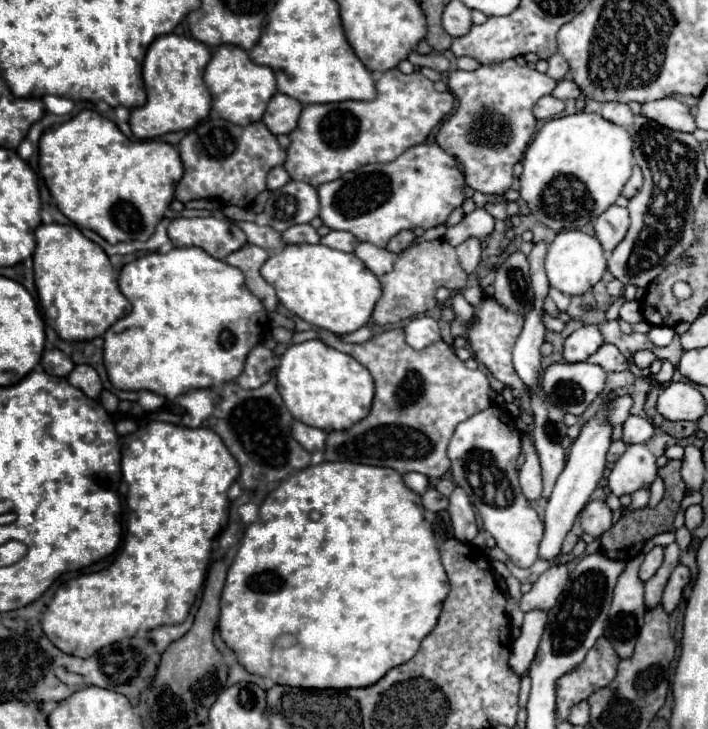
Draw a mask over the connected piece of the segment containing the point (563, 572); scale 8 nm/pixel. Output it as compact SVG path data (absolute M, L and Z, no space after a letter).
M566 565L550 567L546 573L540 575L540 579L532 585L532 589L520 597L520 609L524 613L534 609L550 611L556 605L556 599L560 597L566 581L568 581Z

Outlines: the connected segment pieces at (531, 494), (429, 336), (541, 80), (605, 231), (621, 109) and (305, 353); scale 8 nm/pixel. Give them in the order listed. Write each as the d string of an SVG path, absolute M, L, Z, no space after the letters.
M528 433L522 435L522 453L524 453L524 465L520 469L520 487L524 497L528 501L534 501L542 493L542 473L540 473L538 453Z
M422 315L422 317L414 317L408 325L406 325L406 343L414 349L424 349L432 343L436 343L440 339L440 327L438 321Z
M514 59L478 65L474 71L450 71L448 89L458 99L458 107L440 125L436 143L456 159L468 187L484 195L502 195L512 187L512 169L536 135L532 107L540 97L552 93L554 85L556 81L546 73L518 65Z
M612 205L596 219L594 225L596 225L598 241L602 243L604 251L610 253L624 239L626 231L628 231L628 225L630 225L628 209Z
M604 103L600 115L616 125L622 125L622 127L630 127L634 123L634 113L632 109L626 105L626 103Z
M320 339L288 345L276 369L276 381L292 417L324 431L348 429L358 423L366 413L370 413L374 399L374 381L368 369L354 361L354 357L324 345Z

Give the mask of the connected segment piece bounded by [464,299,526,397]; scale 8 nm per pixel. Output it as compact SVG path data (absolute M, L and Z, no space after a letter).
M482 299L482 305L476 307L476 313L474 313L480 321L478 325L466 329L466 339L472 343L472 351L474 351L474 357L484 363L490 373L502 381L506 387L512 389L514 397L520 397L524 391L526 391L526 385L520 381L520 377L516 375L514 367L512 367L512 347L522 331L522 323L524 323L524 317L518 315L518 313L512 313L512 311L506 311L502 305L498 305L494 299Z

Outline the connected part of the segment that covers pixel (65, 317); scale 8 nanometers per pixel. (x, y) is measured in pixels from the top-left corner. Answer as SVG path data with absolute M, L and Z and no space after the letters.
M40 225L34 231L36 251L33 270L35 287L46 325L70 341L90 341L130 313L130 303L118 289L114 267L100 245L90 241L74 225Z

